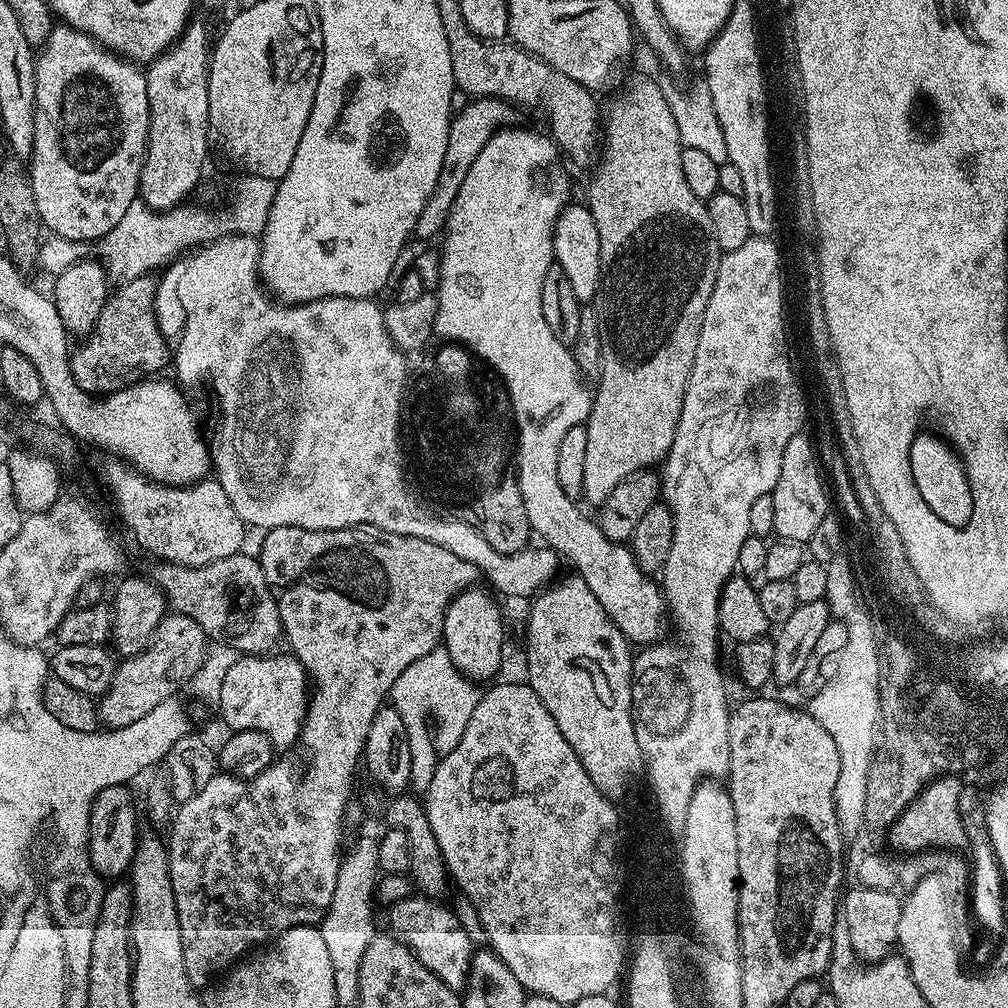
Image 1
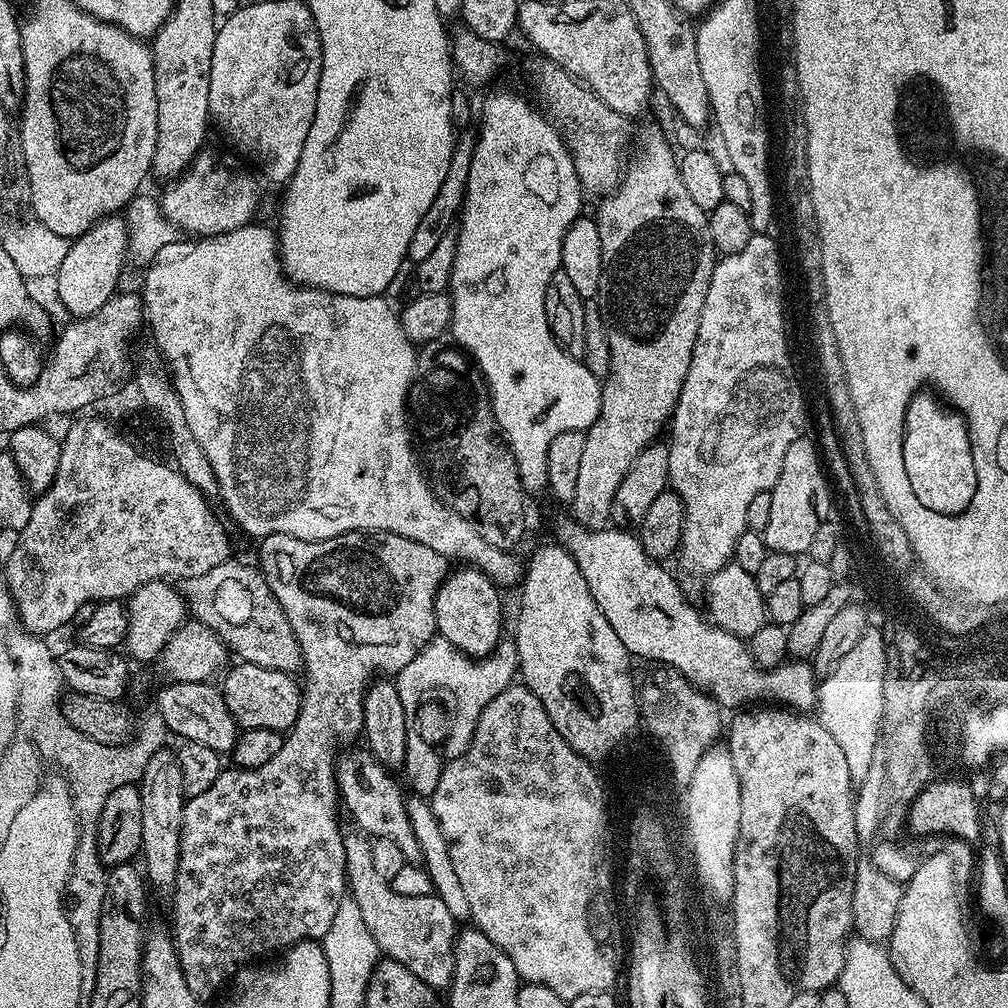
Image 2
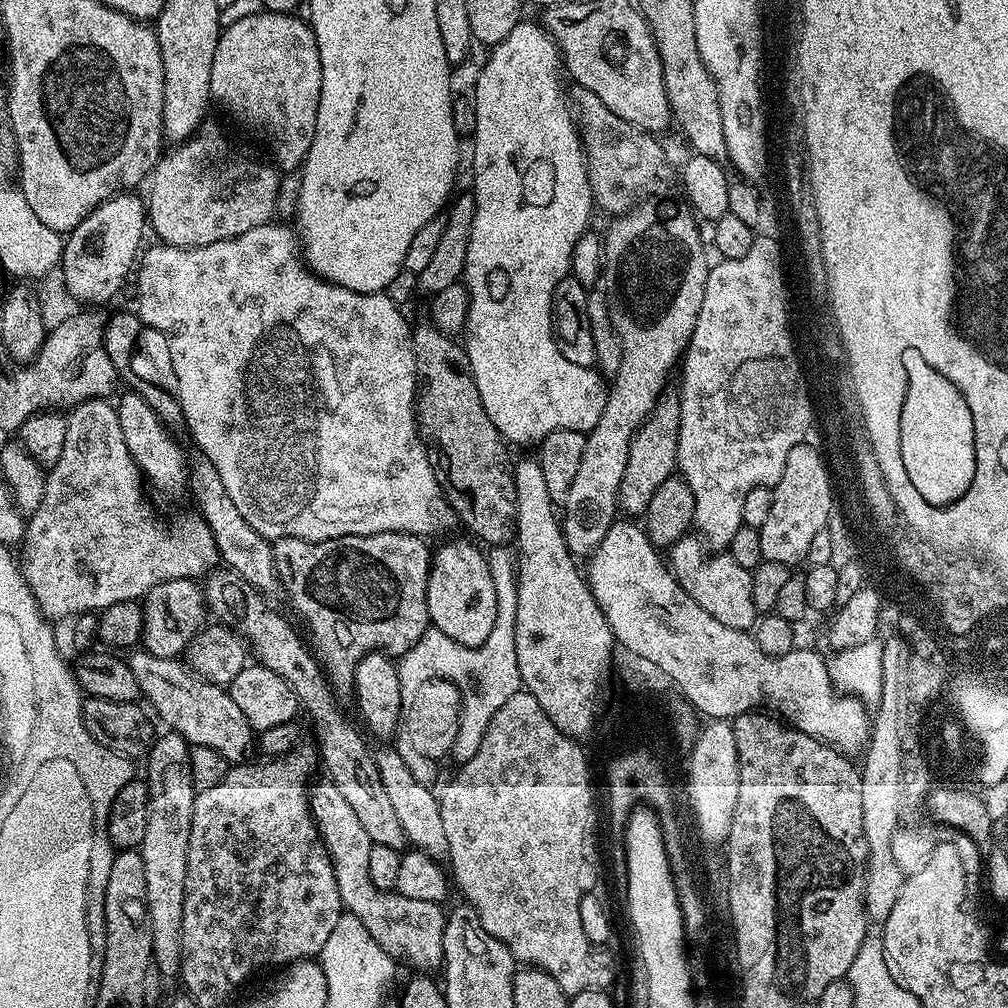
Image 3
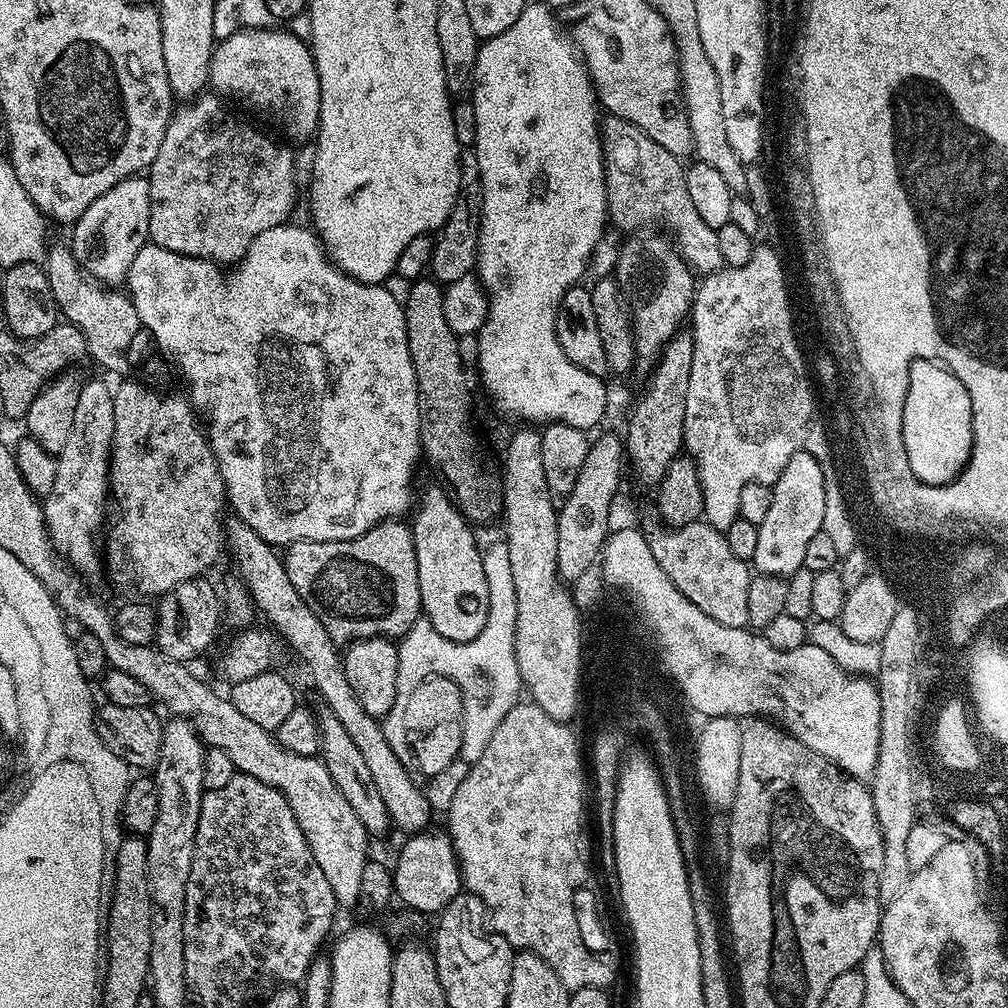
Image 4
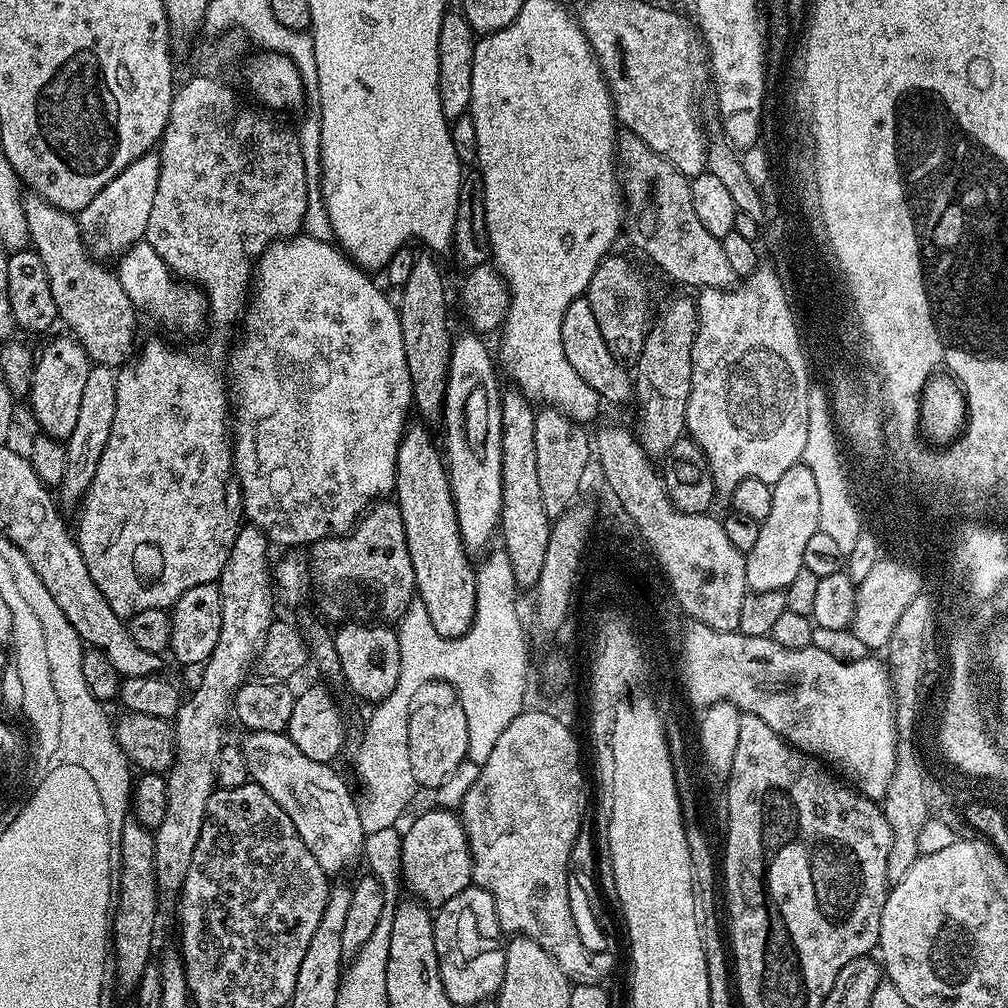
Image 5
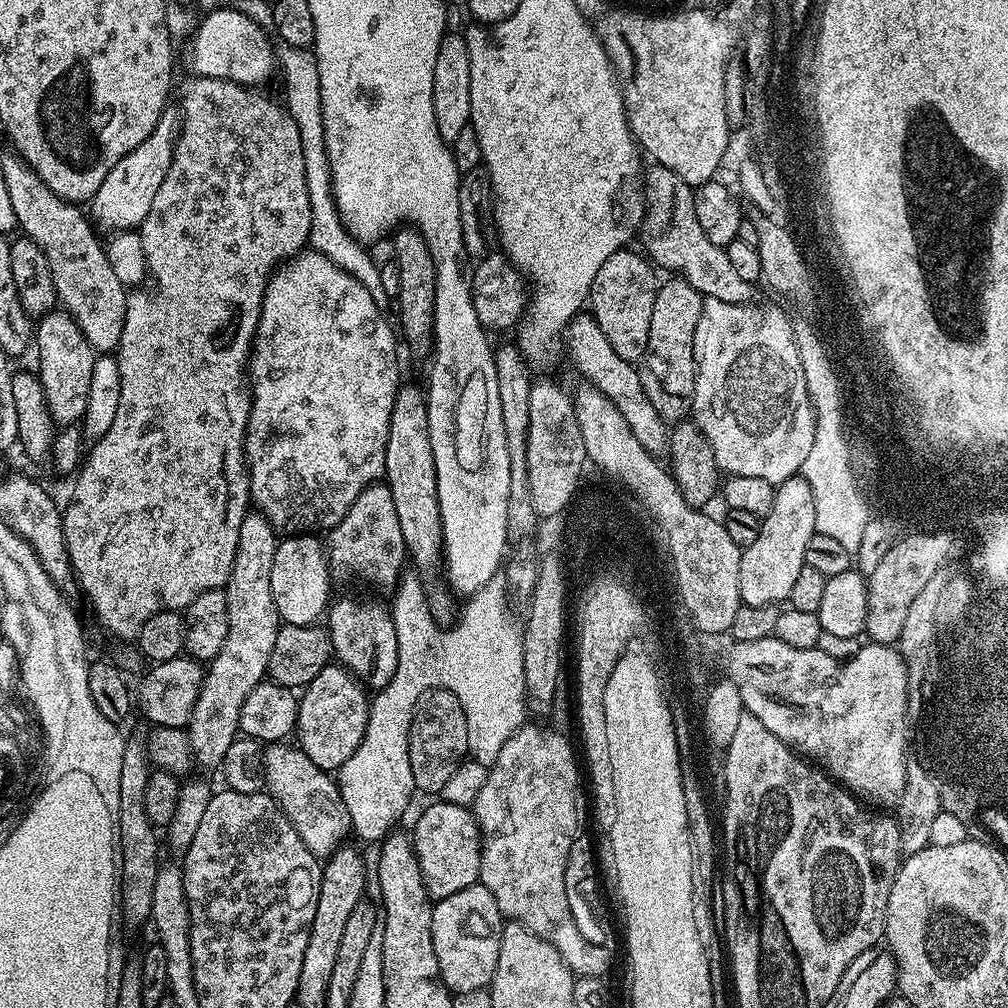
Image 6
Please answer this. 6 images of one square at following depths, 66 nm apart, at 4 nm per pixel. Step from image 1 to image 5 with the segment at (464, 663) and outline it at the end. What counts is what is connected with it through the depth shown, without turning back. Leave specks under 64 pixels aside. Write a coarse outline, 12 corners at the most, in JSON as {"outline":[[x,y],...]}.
{"outline":[[404,429],[394,499],[415,595],[466,634],[476,578],[441,449]]}

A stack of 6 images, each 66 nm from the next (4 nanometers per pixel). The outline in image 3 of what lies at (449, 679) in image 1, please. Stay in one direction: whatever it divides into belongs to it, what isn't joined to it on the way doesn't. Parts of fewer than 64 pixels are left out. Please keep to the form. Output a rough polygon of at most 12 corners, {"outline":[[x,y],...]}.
{"outline":[[487,549],[498,618],[477,648],[428,627],[398,678],[460,691],[460,731],[482,734],[521,691],[516,562]]}

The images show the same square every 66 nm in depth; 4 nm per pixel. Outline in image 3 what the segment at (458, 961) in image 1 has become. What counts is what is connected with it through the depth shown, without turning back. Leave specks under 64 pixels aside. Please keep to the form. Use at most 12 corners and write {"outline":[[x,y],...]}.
{"outline":[[324,778],[308,798],[346,912],[401,965],[443,965],[445,909],[370,882],[370,834]]}

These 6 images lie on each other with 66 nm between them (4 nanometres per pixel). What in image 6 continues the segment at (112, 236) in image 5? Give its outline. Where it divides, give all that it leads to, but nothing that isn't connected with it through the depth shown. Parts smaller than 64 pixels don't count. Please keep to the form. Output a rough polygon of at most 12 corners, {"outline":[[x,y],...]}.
{"outline":[[161,112],[90,201],[113,233],[139,229],[170,170],[181,119]]}

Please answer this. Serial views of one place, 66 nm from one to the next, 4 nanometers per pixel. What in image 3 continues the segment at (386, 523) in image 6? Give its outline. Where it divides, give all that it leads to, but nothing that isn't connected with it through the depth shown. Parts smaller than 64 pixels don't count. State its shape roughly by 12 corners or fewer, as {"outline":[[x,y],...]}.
{"outline":[[409,532],[271,541],[333,693],[430,627]]}

